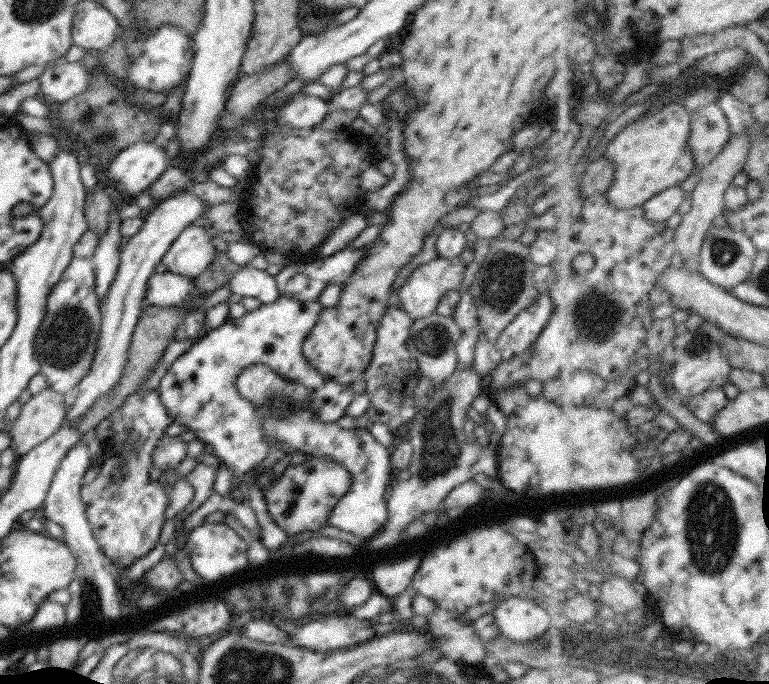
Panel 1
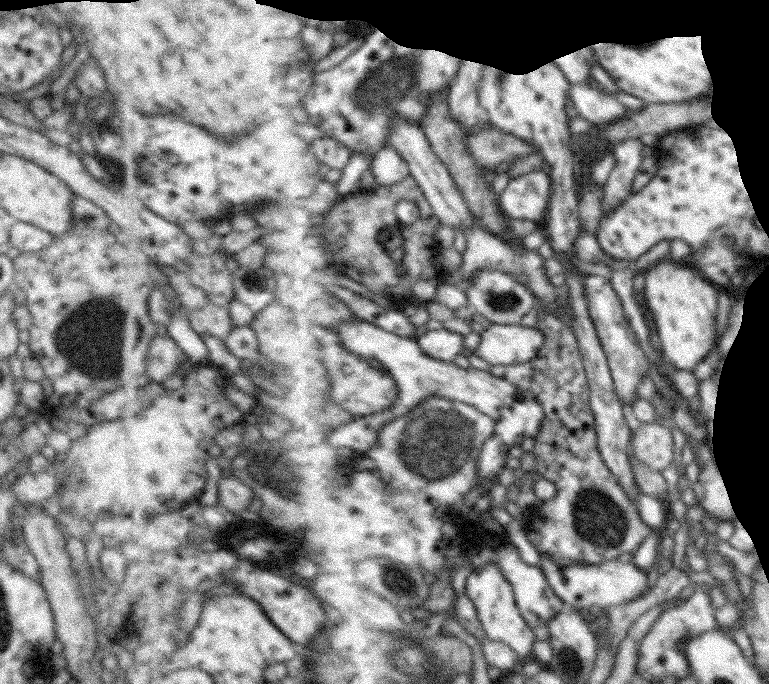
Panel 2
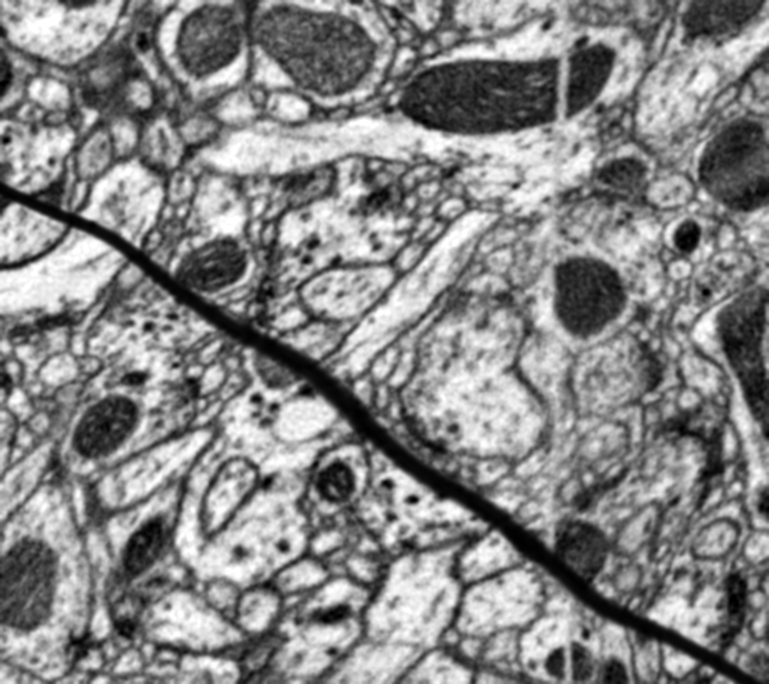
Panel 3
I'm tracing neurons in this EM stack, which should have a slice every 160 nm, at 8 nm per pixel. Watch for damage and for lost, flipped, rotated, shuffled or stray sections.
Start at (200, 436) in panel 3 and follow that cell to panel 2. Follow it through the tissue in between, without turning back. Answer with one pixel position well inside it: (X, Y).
(605, 586)

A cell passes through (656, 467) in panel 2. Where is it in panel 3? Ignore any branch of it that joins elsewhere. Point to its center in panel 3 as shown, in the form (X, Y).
(60, 369)

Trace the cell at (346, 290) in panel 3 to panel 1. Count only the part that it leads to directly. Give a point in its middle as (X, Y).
(199, 391)

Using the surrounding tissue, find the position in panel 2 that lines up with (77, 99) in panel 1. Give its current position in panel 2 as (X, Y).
(608, 129)

